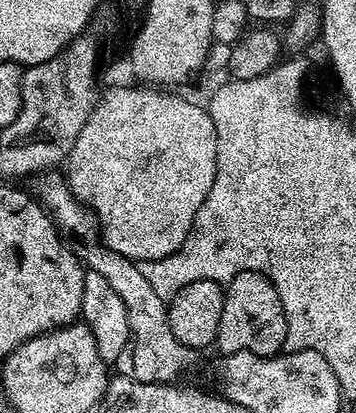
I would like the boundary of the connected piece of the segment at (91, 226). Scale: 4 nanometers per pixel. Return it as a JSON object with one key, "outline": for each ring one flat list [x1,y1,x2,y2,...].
{"outline":[[43,173,34,180,34,194,40,203,47,208,52,219,55,220,55,226,58,227,60,235,64,236,69,244,71,251,78,257,79,262,84,268,101,273,101,277,105,277,105,281,109,281,109,285,117,293,117,297,121,297,122,303,125,305,125,313,129,313,129,329,131,330,131,341,127,350,121,353,117,364,117,371,120,375,127,375,133,381,141,381,142,383,170,383,174,384,178,375,183,375,195,363,196,348,181,345,181,341,177,341,177,337,173,337,173,329,169,329,169,321,167,320,167,303,161,297,157,297,157,293,153,290,153,285,149,285,149,280,141,274,138,262,121,257,121,253,117,253,113,249,109,249,101,238,99,230,99,220,88,208,84,207,75,194,71,192,71,187,67,183,66,178,59,173]]}

